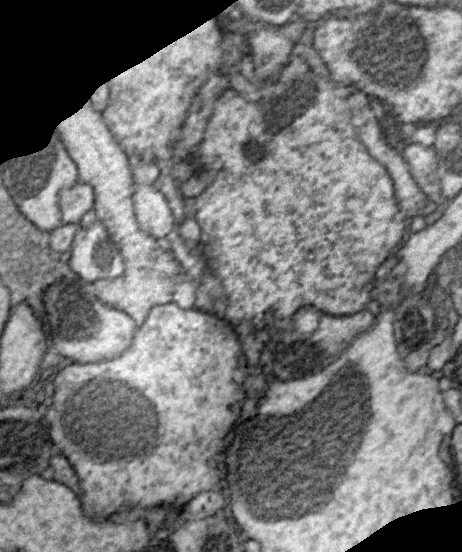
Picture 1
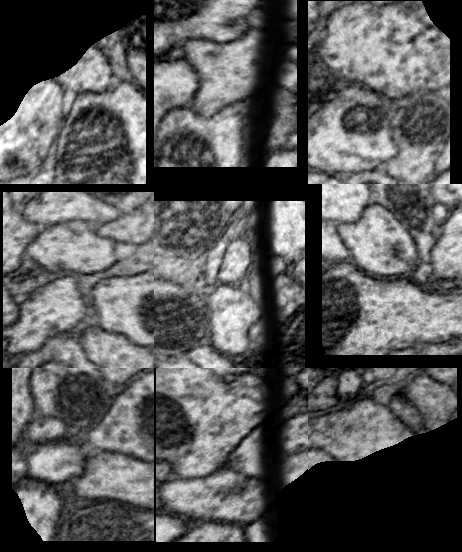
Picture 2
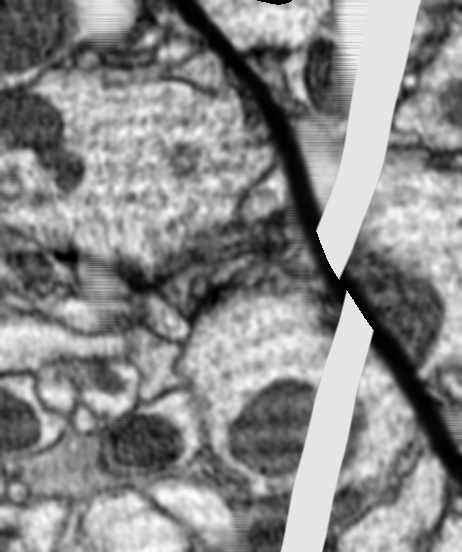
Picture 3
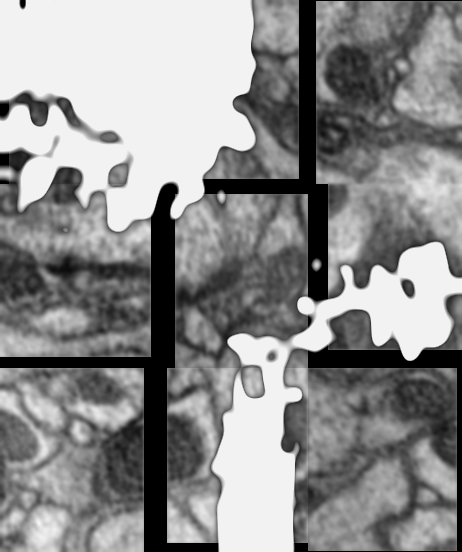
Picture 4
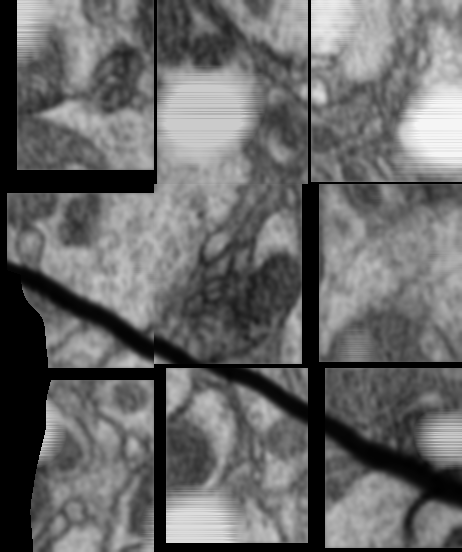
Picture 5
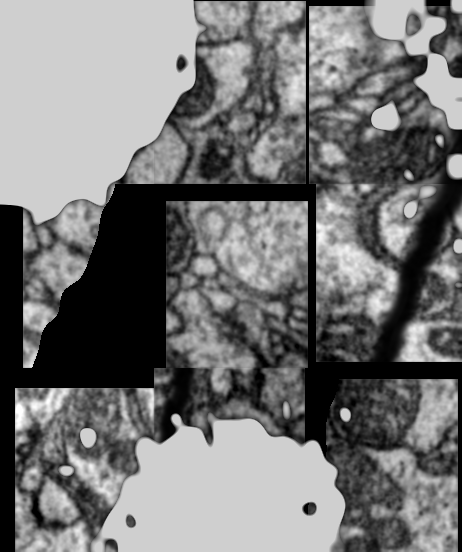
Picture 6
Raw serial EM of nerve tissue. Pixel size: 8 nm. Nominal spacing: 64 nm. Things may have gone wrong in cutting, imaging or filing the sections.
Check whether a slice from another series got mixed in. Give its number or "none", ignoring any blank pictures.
2

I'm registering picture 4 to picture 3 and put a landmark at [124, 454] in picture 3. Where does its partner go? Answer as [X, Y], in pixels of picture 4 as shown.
[134, 467]

